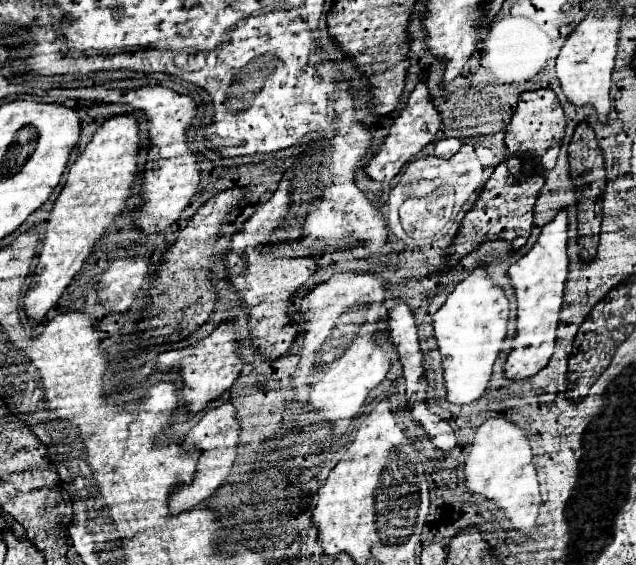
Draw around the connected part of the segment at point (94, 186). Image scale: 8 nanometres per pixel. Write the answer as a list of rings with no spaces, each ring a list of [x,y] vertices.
[[[118,115],[104,121],[80,157],[72,163],[68,179],[50,211],[44,245],[40,251],[40,263],[36,265],[30,289],[24,295],[24,311],[30,319],[30,327],[42,323],[46,313],[58,303],[64,289],[88,259],[94,243],[112,225],[116,215],[126,205],[132,183],[138,177],[136,171],[136,143],[138,125],[134,115]]]

